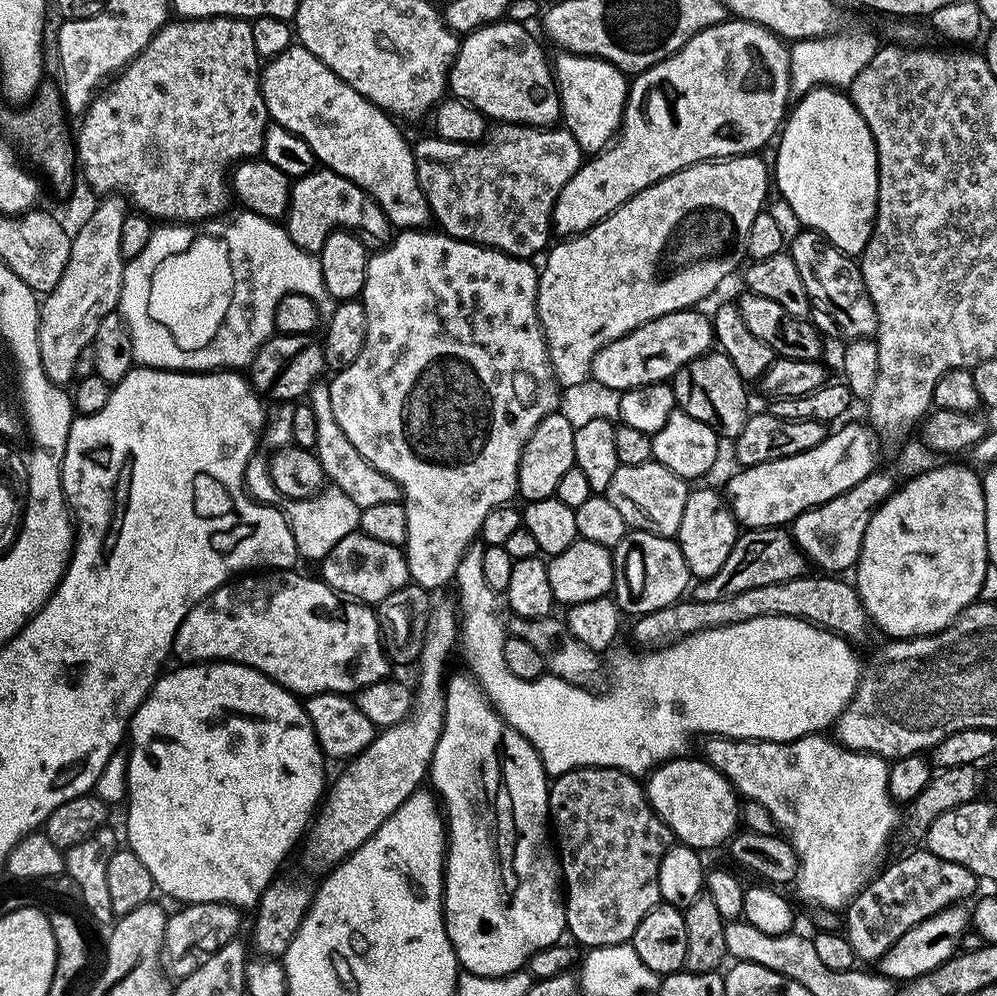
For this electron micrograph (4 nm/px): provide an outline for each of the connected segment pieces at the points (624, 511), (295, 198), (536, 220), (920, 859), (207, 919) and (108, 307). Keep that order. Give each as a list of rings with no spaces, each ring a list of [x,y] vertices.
[[[650,459],[642,466],[620,466],[614,470],[606,495],[614,502],[629,529],[675,537],[682,526],[682,510],[686,510],[689,491],[689,481]]]
[[[323,166],[299,177],[292,184],[286,227],[292,241],[305,252],[313,254],[320,253],[328,235],[337,230],[353,232],[369,250],[383,248],[394,235],[386,214],[364,189],[350,182],[350,178],[342,178],[342,174]]]
[[[503,122],[497,123],[495,125],[496,128],[491,129],[490,136],[493,136],[494,139],[489,139],[487,142],[477,142],[475,144],[463,144],[462,142],[450,142],[449,140],[441,140],[439,138],[431,138],[432,140],[420,140],[415,141],[414,147],[412,149],[412,153],[414,154],[414,162],[416,163],[416,173],[418,174],[418,182],[422,186],[422,190],[424,191],[424,197],[426,198],[426,202],[428,203],[428,211],[430,213],[431,219],[433,221],[437,220],[439,231],[443,232],[446,236],[453,236],[456,240],[468,240],[471,244],[480,244],[484,248],[496,248],[500,252],[505,252],[507,256],[519,256],[521,258],[532,258],[535,257],[535,252],[543,253],[545,249],[549,247],[550,239],[548,240],[548,236],[551,237],[553,235],[552,231],[552,211],[554,210],[554,202],[558,198],[558,194],[562,190],[562,186],[566,186],[566,182],[570,182],[570,178],[574,178],[574,174],[578,169],[580,169],[582,163],[582,153],[580,151],[580,147],[578,146],[578,142],[574,142],[574,134],[570,134],[567,128],[563,126],[549,126],[547,128],[530,128],[527,124],[505,124]]]
[[[927,850],[919,851],[894,861],[881,876],[873,875],[859,894],[848,901],[848,917],[843,917],[842,932],[857,961],[879,961],[910,926],[918,926],[918,922],[938,914],[943,908],[961,903],[963,896],[970,895],[978,885],[978,877],[966,870],[966,866],[946,862],[946,858],[938,858],[938,854]]]
[[[198,902],[184,904],[176,913],[172,912],[165,922],[164,944],[160,947],[162,971],[169,978],[190,974],[194,967],[192,948],[199,954],[217,952],[229,938],[237,935],[240,928],[241,909],[222,902]]]
[[[108,194],[108,196],[97,203],[94,214],[91,215],[89,222],[83,226],[82,230],[76,236],[72,237],[72,245],[70,246],[70,258],[66,262],[66,270],[62,274],[62,278],[58,282],[58,286],[54,286],[54,290],[47,293],[47,296],[41,301],[39,305],[39,346],[36,354],[42,358],[43,369],[46,370],[47,377],[55,382],[58,386],[69,385],[75,379],[76,364],[79,354],[82,350],[91,347],[91,342],[97,336],[98,328],[101,326],[102,318],[111,315],[118,307],[120,302],[120,295],[122,294],[122,278],[124,277],[125,258],[122,254],[122,222],[125,216],[129,215],[130,208],[126,203],[125,197],[120,194]]]

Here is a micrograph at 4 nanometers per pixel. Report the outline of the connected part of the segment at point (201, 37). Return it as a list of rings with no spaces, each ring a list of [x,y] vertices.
[[[214,16],[211,20],[176,18],[159,28],[150,43],[93,99],[87,112],[83,113],[84,125],[80,128],[80,136],[84,141],[81,142],[79,136],[78,160],[89,184],[96,190],[108,188],[104,190],[123,194],[137,213],[156,222],[203,222],[227,213],[224,211],[228,208],[228,196],[230,200],[230,169],[245,158],[256,158],[263,153],[264,132],[270,123],[264,95],[260,92],[256,63],[258,57],[254,50],[252,25],[247,20],[230,16]]]

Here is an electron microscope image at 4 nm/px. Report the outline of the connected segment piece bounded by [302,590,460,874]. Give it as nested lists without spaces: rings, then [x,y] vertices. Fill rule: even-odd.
[[[436,590],[431,593],[430,596],[430,607],[428,609],[428,625],[424,631],[424,642],[420,646],[420,655],[418,657],[418,663],[420,663],[420,677],[417,678],[416,684],[414,683],[414,695],[412,697],[412,713],[402,722],[398,722],[394,726],[385,728],[377,731],[376,737],[370,742],[370,746],[366,746],[364,752],[359,752],[358,755],[351,757],[347,761],[344,773],[337,778],[336,781],[331,781],[330,787],[327,789],[326,795],[323,797],[322,803],[319,805],[318,811],[315,813],[314,819],[311,821],[310,827],[306,832],[306,839],[303,841],[302,847],[304,846],[304,864],[312,872],[320,872],[319,874],[327,873],[329,870],[336,867],[340,861],[345,860],[351,852],[357,852],[359,848],[364,845],[368,839],[376,833],[378,826],[382,826],[382,822],[386,822],[386,818],[390,818],[390,814],[394,814],[394,810],[398,810],[398,806],[402,806],[402,802],[406,802],[406,798],[410,798],[412,793],[417,791],[421,787],[420,784],[425,783],[426,777],[430,772],[430,765],[432,763],[432,755],[434,750],[438,746],[438,738],[442,734],[444,729],[444,711],[446,710],[446,681],[450,675],[450,669],[448,669],[448,659],[452,656],[452,651],[457,651],[458,641],[460,639],[460,622],[458,619],[458,604],[451,595],[447,596],[447,591]]]

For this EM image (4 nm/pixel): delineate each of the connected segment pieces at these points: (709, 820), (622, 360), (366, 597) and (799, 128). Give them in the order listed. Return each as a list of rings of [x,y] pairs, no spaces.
[[[703,759],[665,760],[646,776],[646,793],[652,809],[672,831],[673,837],[688,848],[705,850],[727,845],[740,824],[738,793],[732,784]]]
[[[684,309],[659,316],[636,327],[630,334],[607,343],[594,356],[590,378],[620,393],[669,381],[694,358],[711,351],[715,343],[711,319],[696,311],[700,310]]]
[[[359,530],[339,540],[319,561],[318,568],[324,583],[329,584],[341,597],[369,606],[379,606],[391,592],[403,588],[410,580],[408,559],[404,556],[403,547],[378,542],[378,538],[370,538]]]
[[[839,87],[810,89],[796,101],[787,113],[775,145],[775,191],[776,188],[780,191],[781,198],[788,203],[789,210],[804,223],[801,225],[805,229],[819,232],[848,256],[859,257],[872,233],[878,198],[878,158],[870,126],[866,126],[866,118],[858,114],[851,95],[845,94]]]

